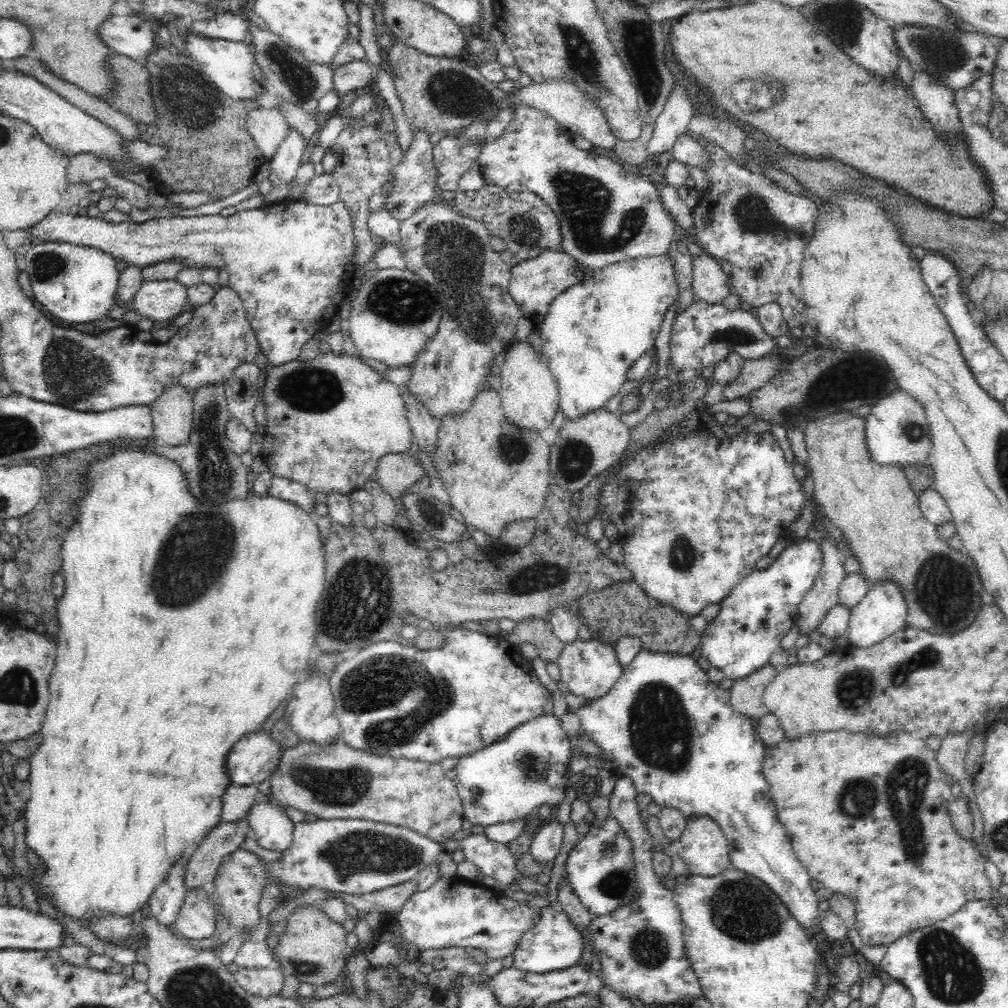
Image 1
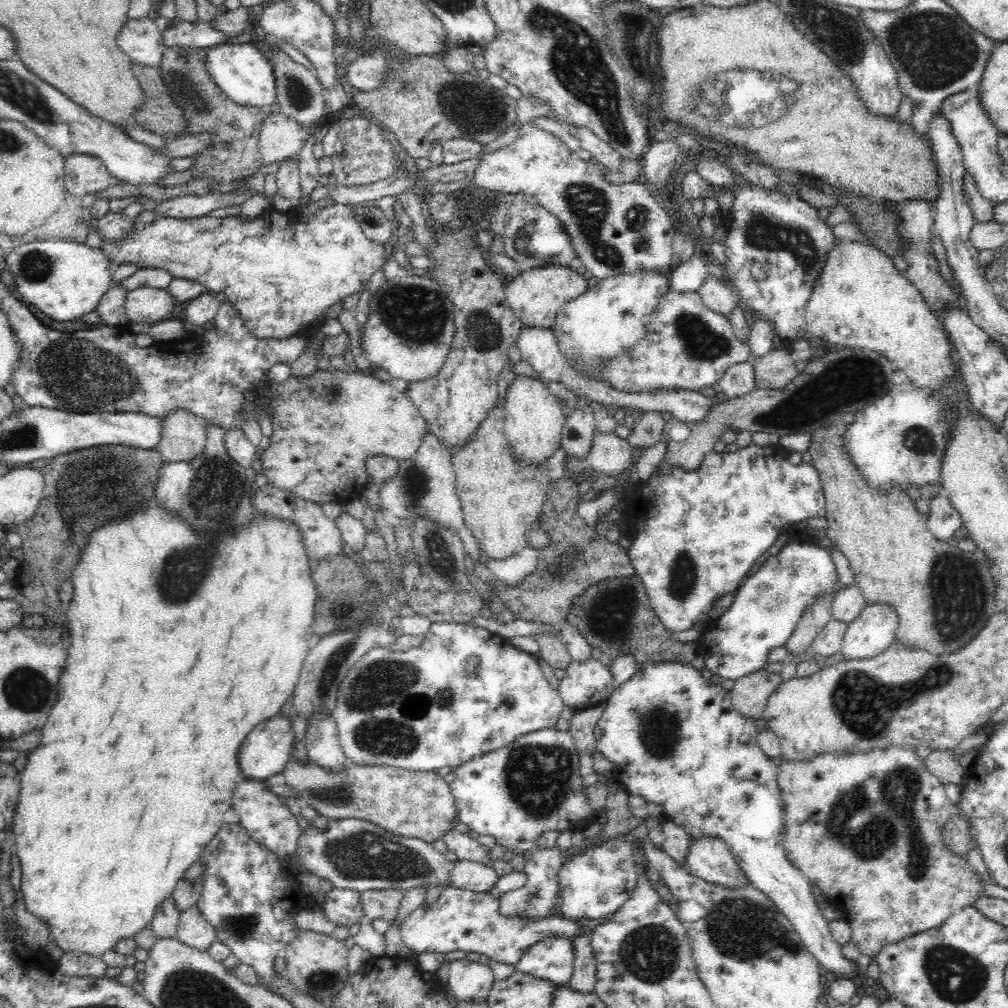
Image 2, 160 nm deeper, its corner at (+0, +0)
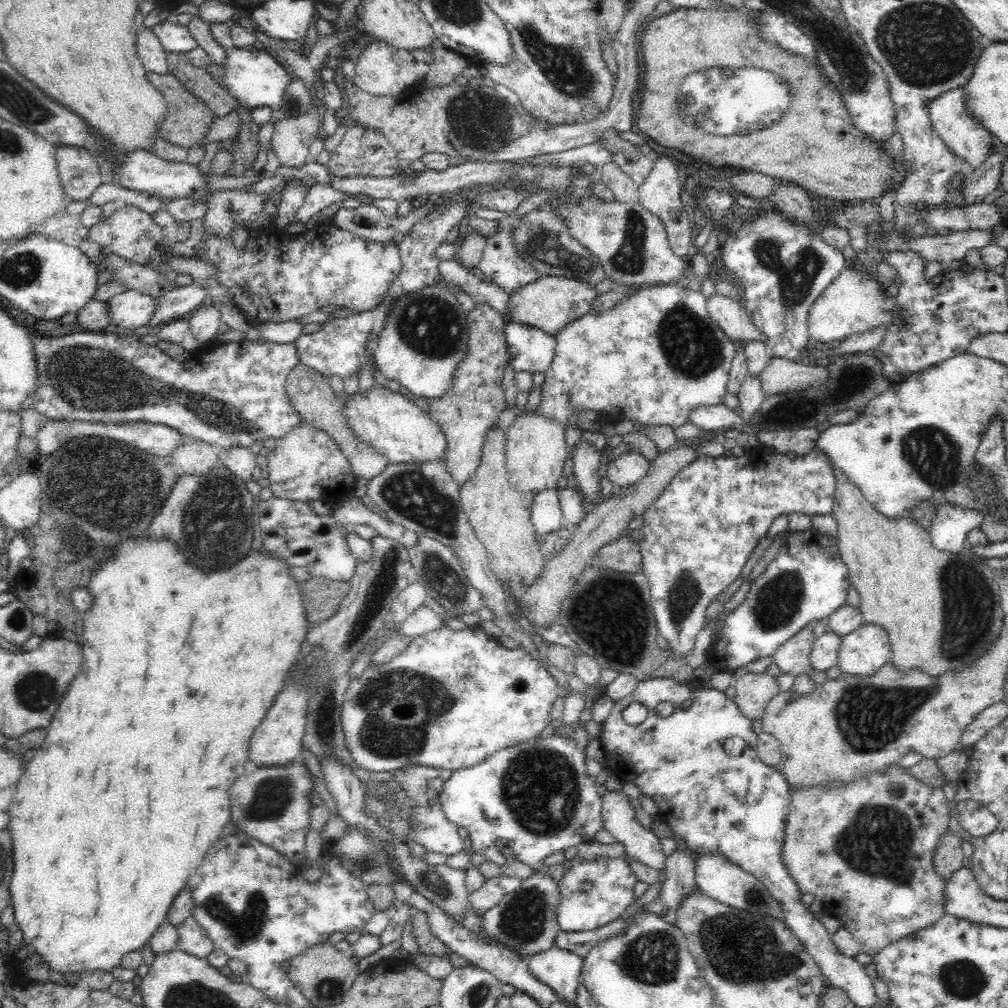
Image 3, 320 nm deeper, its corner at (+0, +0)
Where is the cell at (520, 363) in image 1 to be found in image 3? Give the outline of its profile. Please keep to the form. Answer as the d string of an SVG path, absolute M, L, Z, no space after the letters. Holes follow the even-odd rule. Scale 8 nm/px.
M530 412L518 416L506 432L506 469L512 488L517 492L540 494L546 489L556 489L566 458L570 456L567 448L565 428L544 415Z

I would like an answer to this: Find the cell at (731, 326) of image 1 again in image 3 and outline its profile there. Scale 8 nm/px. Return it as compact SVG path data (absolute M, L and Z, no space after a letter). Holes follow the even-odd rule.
M654 285L635 287L630 294L612 308L606 308L604 312L588 312L584 316L577 318L574 322L568 323L554 337L554 356L550 360L550 366L542 372L543 380L540 386L540 403L534 410L536 415L560 423L565 428L571 422L577 422L578 415L582 411L594 411L600 421L626 419L634 422L634 425L640 425L641 428L652 428L652 426L665 426L673 433L685 424L693 423L689 420L689 412L698 407L706 405L722 405L723 398L727 394L727 382L731 370L731 362L736 354L735 343L724 334L724 331L714 323L707 311L707 298L699 291L695 292L685 286L676 285Z

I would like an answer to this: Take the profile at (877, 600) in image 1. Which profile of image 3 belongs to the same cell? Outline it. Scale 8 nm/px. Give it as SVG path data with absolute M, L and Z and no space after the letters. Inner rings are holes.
M862 624L841 640L837 666L844 675L867 677L879 671L890 658L886 629Z

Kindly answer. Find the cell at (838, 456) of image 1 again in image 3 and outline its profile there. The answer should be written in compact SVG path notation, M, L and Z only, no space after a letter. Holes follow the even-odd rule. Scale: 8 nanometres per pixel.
M834 469L834 473L837 487L832 516L837 520L839 553L846 563L849 581L858 591L864 624L886 629L890 639L892 665L904 673L918 669L930 676L942 676L944 672L960 671L960 666L968 666L984 656L990 642L1004 631L1001 592L989 562L966 552L938 550L931 541L929 531L920 524L912 523L908 516L885 518L842 472Z

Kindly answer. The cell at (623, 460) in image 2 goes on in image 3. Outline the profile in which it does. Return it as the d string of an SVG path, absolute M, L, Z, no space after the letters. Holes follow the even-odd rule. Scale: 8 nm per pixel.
M629 451L608 465L607 478L620 488L632 487L638 480L644 480L650 472L652 462L641 454Z

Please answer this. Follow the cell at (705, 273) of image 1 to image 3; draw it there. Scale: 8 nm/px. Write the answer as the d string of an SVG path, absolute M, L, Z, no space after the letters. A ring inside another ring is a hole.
M716 293L707 298L707 311L711 320L732 342L746 344L762 341L762 333L750 321L750 315L742 302Z

